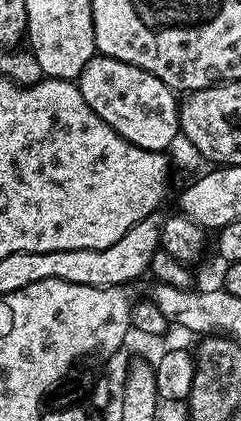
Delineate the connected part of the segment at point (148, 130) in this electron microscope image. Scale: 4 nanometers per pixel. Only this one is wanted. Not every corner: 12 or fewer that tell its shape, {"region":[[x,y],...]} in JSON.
{"region":[[97,55],[82,99],[130,143],[167,150],[178,97],[142,67]]}

